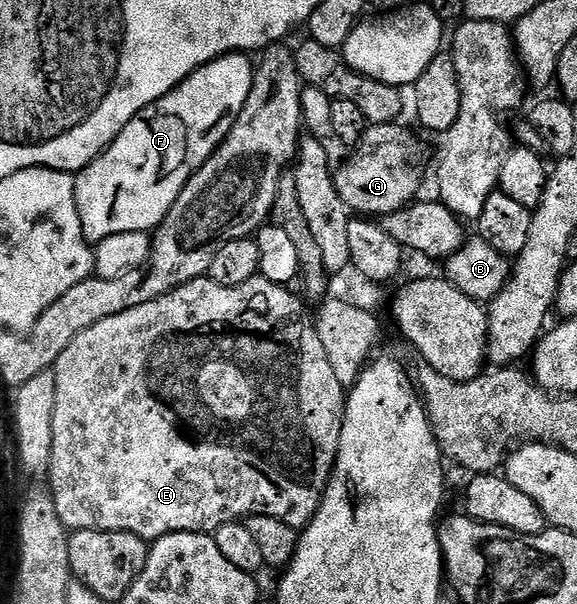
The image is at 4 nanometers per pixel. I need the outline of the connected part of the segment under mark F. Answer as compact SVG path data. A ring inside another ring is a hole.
M230 52L228 56L220 56L195 70L180 86L131 118L108 148L76 173L75 206L79 210L86 240L96 242L111 234L128 232L152 233L159 227L163 218L167 218L171 206L175 206L175 198L179 198L183 186L201 169L203 162L211 158L239 118L253 85L255 64L249 60L252 59L248 55Z

